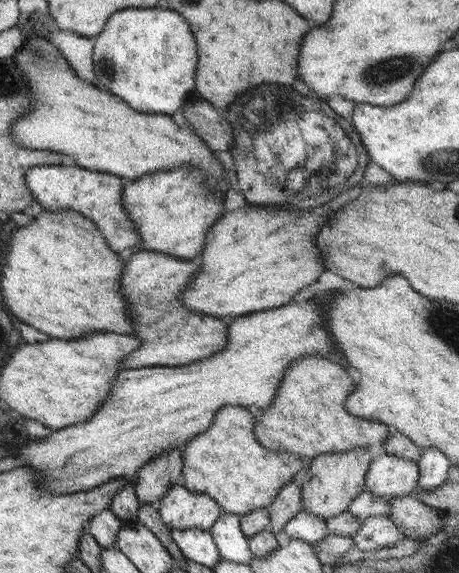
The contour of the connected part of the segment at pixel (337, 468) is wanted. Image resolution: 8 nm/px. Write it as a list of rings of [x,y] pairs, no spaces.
[[[355,448],[347,452],[317,455],[313,457],[304,484],[301,486],[303,510],[321,519],[337,517],[348,512],[348,505],[356,496],[367,490],[365,486],[366,472],[371,460],[370,449]]]

